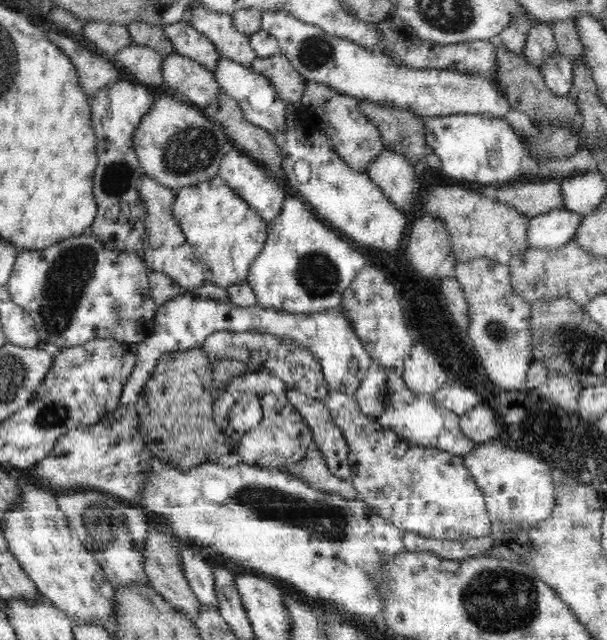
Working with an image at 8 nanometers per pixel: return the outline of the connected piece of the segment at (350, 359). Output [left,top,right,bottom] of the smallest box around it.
[119,294,373,408]

